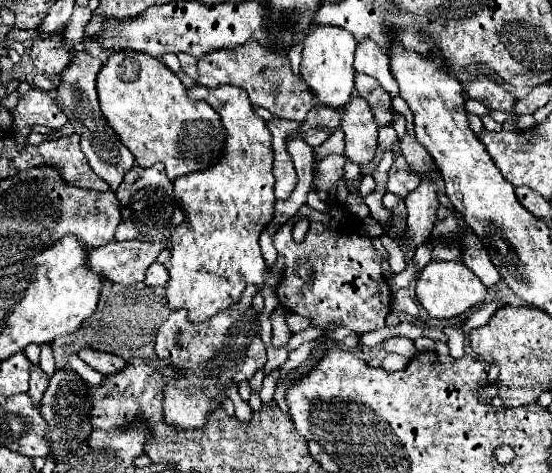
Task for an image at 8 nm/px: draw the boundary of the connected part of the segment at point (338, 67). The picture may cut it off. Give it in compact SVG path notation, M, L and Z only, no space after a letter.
M314 27L312 33L304 39L304 51L302 51L302 65L300 75L308 89L316 95L320 105L330 109L340 109L352 99L354 91L354 51L356 51L356 39L346 33L340 27Z

